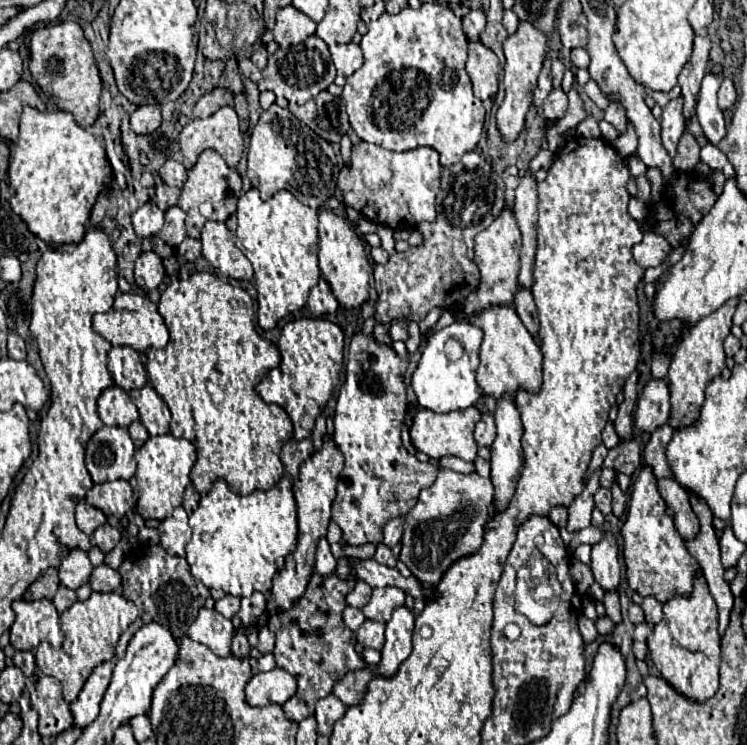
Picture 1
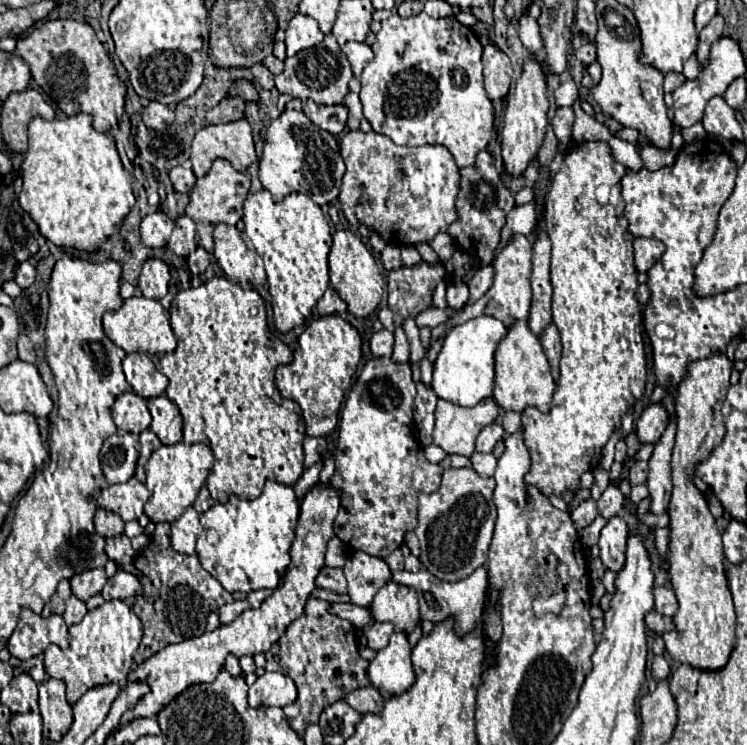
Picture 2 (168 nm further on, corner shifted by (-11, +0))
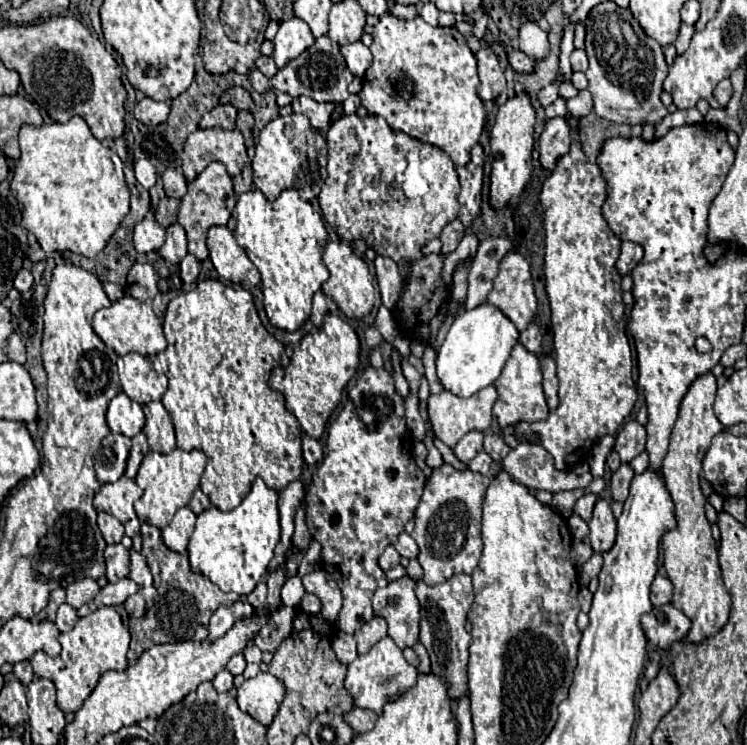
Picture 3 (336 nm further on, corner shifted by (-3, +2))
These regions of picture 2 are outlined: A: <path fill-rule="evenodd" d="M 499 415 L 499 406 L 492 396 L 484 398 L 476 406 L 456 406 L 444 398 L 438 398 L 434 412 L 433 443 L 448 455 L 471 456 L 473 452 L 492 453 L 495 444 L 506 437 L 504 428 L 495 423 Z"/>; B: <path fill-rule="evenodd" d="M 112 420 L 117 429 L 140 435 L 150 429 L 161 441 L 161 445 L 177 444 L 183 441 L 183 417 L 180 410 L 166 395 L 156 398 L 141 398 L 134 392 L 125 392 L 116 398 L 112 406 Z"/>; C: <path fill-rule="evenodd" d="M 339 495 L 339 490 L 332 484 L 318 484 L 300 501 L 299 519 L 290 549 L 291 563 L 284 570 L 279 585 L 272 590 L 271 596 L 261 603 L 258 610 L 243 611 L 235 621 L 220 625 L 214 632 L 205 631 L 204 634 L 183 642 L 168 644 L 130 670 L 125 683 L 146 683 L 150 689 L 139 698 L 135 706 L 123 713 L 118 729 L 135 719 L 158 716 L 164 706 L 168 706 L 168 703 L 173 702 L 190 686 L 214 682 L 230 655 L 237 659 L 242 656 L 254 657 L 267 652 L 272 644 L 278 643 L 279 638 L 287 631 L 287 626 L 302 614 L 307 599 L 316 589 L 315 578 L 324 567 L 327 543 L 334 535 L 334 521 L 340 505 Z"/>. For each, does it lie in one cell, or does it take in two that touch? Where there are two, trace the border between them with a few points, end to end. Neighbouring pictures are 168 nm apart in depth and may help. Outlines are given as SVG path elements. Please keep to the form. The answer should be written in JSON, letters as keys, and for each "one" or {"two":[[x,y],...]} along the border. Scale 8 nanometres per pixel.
{"A":{"two":[[494,423],[491,422],[478,432],[474,441],[474,448],[476,450]]},"B":{"two":[[148,399],[147,406],[151,416],[150,428]]},"C":"one"}

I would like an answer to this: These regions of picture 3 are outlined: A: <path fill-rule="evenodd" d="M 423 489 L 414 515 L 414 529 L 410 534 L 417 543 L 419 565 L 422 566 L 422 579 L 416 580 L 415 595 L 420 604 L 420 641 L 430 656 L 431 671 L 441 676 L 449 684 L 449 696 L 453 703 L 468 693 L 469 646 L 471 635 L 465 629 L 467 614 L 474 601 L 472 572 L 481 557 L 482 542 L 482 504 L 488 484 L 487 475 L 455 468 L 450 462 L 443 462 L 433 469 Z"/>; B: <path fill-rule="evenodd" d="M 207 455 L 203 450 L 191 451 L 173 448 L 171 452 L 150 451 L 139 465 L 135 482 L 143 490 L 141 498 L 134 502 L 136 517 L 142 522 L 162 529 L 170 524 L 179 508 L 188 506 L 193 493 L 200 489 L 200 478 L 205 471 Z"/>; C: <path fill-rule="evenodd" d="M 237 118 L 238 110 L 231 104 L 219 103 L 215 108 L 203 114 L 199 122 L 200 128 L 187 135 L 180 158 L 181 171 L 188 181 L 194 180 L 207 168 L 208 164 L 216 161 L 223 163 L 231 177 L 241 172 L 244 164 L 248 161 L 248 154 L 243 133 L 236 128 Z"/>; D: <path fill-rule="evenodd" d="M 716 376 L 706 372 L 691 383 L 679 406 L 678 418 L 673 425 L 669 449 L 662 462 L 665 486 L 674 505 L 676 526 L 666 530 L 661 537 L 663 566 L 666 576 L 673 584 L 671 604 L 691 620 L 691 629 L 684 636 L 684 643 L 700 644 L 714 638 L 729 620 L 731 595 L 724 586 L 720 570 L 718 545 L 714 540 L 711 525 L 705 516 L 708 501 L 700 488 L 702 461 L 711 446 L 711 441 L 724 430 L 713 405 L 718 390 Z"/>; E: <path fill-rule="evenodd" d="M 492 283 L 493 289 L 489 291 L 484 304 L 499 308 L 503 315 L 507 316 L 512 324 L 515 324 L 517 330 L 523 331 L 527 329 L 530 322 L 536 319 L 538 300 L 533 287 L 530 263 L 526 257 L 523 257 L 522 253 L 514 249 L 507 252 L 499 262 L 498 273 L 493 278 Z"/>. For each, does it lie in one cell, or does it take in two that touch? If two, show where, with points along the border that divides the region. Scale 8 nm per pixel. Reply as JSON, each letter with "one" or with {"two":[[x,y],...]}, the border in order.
{"A":{"two":[[471,575],[463,572],[455,573],[445,581],[434,585],[427,584],[422,578]]},"B":"one","C":{"two":[[200,128],[215,126],[227,129],[235,128]]},"D":"one","E":"one"}

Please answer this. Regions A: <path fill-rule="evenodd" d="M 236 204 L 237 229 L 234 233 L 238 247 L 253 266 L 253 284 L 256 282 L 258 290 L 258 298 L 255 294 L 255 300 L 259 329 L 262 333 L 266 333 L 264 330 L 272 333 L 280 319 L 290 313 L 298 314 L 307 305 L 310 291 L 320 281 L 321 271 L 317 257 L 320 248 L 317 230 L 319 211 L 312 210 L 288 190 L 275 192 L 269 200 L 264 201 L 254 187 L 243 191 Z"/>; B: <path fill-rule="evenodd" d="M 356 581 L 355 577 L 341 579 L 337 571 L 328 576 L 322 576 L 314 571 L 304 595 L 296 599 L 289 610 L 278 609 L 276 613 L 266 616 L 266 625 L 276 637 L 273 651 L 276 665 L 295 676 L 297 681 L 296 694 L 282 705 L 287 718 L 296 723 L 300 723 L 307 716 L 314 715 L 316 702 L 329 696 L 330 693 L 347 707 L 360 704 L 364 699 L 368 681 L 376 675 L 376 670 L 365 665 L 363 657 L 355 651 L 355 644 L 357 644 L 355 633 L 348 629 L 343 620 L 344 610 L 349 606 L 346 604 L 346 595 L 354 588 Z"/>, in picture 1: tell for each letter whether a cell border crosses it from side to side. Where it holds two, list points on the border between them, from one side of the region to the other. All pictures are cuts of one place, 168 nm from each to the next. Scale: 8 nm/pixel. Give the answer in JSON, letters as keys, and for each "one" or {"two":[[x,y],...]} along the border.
{"A":"one","B":{"two":[[365,665],[347,672],[332,687],[331,692]]}}

